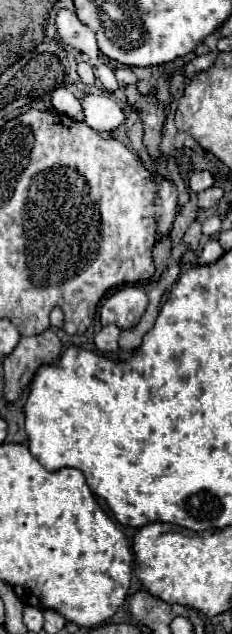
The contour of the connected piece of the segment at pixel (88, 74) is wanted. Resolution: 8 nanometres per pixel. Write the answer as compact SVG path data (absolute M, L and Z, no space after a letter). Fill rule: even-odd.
M80 61L80 63L78 63L78 75L80 75L80 81L82 81L82 83L94 85L94 69L92 69L86 61Z

